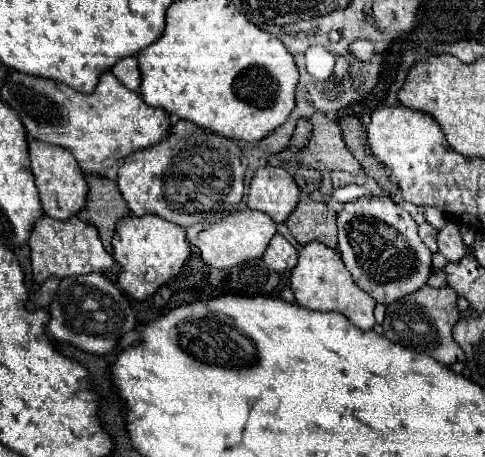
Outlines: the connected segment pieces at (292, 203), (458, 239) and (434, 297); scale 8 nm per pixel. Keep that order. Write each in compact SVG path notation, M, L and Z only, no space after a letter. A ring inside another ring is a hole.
M258 168L248 192L248 208L266 212L274 222L286 222L294 212L300 190L294 178L284 168Z
M448 220L446 228L438 232L438 248L446 256L448 262L458 262L468 252L462 242L462 236L458 234L456 220Z
M424 286L418 292L388 304L386 318L382 324L384 336L390 338L392 342L398 342L398 344L414 350L414 352L428 354L444 366L452 366L454 362L462 362L464 352L452 338L452 328L460 318L458 308L456 308L456 298L458 298L458 294L450 286L440 288L440 290Z

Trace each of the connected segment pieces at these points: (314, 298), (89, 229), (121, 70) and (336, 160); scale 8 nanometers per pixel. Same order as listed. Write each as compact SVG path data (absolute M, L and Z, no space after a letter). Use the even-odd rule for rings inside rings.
M310 242L302 246L298 254L298 266L290 276L290 286L300 306L308 310L334 310L344 314L360 330L372 330L376 302L370 294L362 292L362 288L354 284L350 272L346 272L346 266L342 264L342 258L336 250L330 250L320 242Z
M42 216L28 240L30 252L32 252L32 274L38 284L44 284L50 276L66 278L66 276L80 276L90 272L120 272L120 266L114 262L114 258L104 250L100 236L94 226L78 220L78 216L72 216L66 222L52 220L48 216Z
M130 56L130 58L122 58L114 68L112 68L112 74L130 90L138 90L140 88L140 68L138 68L138 60L136 56Z
M316 112L312 116L312 140L310 144L300 150L298 162L304 168L314 168L318 172L348 172L348 174L360 174L362 166L360 162L348 152L342 130L336 120L326 118L326 114Z

